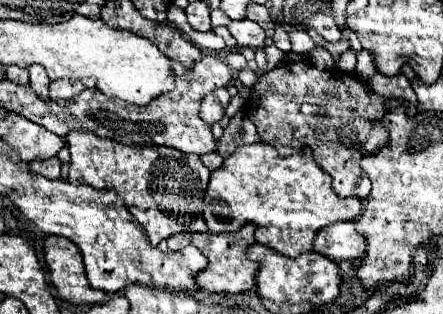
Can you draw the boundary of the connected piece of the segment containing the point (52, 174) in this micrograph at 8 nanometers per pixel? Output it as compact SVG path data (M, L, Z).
M50 158L50 160L46 160L46 162L34 160L34 162L30 164L30 168L32 168L36 174L40 174L40 176L44 176L44 178L48 178L48 180L58 180L58 178L60 178L60 160L58 160L58 158Z

